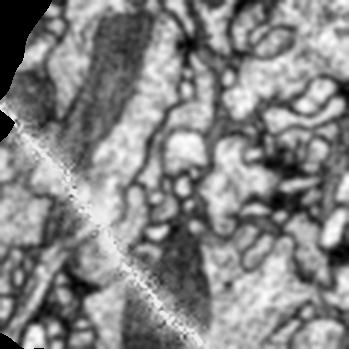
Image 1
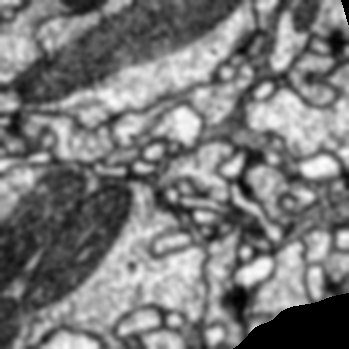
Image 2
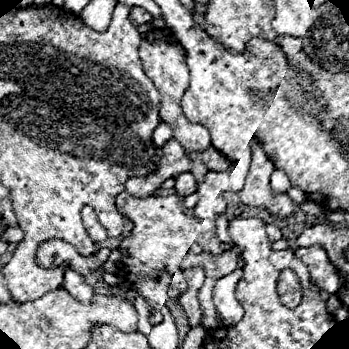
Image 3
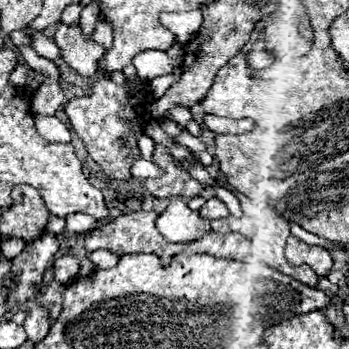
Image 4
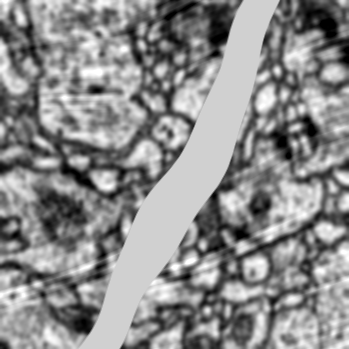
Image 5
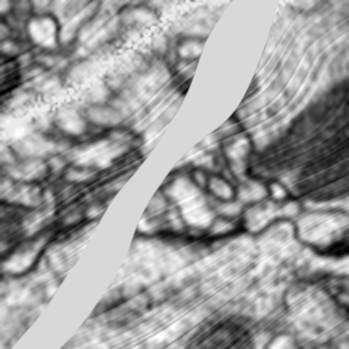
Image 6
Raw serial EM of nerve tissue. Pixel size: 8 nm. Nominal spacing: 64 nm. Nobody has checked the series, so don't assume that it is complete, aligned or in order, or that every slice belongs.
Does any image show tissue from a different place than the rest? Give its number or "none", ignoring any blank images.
5

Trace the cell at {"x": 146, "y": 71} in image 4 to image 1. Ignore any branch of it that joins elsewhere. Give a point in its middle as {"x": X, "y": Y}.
{"x": 332, "y": 235}

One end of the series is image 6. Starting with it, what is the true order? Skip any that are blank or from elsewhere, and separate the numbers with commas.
6, 3, 1, 2, 4

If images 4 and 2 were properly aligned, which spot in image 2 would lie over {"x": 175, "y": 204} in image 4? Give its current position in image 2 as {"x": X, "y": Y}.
{"x": 192, "y": 142}

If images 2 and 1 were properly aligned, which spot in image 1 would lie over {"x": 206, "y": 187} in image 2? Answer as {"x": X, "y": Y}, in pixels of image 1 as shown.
{"x": 246, "y": 184}

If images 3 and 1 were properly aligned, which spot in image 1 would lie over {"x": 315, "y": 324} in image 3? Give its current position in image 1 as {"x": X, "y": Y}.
{"x": 301, "y": 3}

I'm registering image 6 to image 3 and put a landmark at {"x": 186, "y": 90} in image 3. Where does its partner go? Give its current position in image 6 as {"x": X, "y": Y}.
{"x": 295, "y": 232}

